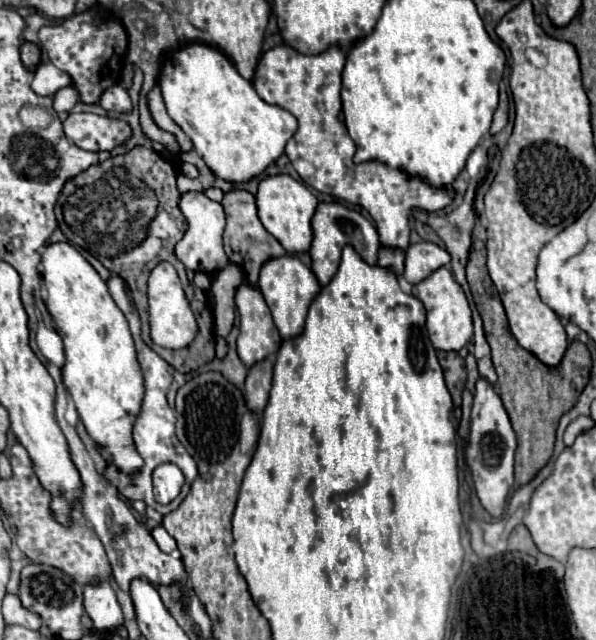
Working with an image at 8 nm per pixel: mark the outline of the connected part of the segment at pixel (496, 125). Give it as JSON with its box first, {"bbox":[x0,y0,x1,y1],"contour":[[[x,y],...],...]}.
{"bbox":[490,87,508,135],"contour":[[[506,87],[500,91],[500,105],[494,113],[494,121],[492,121],[492,127],[490,127],[490,133],[496,135],[500,133],[508,123],[508,93],[506,93]]]}

